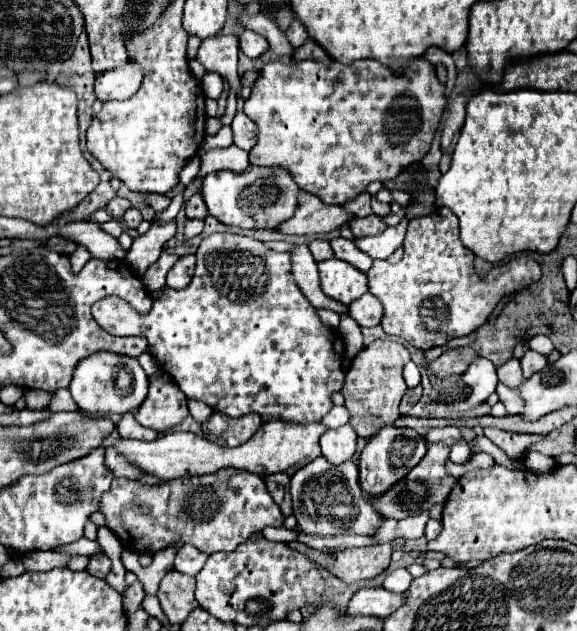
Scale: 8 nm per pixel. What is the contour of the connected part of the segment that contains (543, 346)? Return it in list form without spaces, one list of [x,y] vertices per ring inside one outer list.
[[[535,335],[531,341],[529,341],[529,347],[537,353],[543,353],[543,355],[549,355],[555,347],[551,343],[551,339],[547,335]]]

